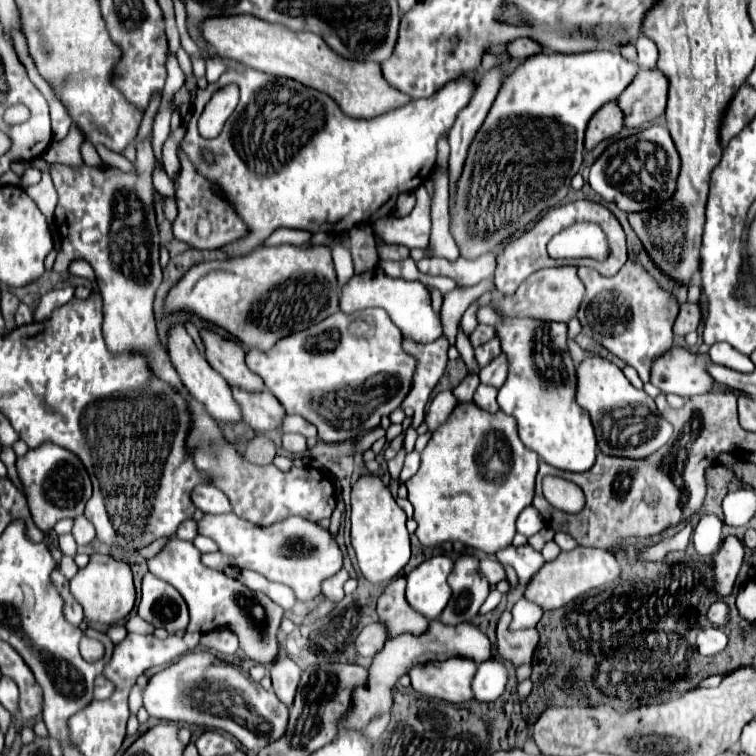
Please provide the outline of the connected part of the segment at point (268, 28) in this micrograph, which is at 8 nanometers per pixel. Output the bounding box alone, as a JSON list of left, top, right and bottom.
[200,15,410,119]

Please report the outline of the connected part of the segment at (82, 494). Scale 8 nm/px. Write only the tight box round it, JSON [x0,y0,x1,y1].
[16,443,92,531]

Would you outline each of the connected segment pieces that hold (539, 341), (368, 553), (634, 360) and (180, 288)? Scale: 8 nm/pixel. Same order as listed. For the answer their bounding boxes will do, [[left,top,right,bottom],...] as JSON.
[[496,317,596,471],[352,473,410,583],[578,253,678,383],[166,245,338,351]]

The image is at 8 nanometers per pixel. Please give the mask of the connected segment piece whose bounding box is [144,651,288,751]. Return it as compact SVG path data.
M192 651L192 653L186 653L184 657L180 657L176 663L162 669L160 673L152 675L144 689L144 707L148 709L150 717L162 719L162 721L192 723L192 725L222 729L226 733L232 733L244 747L254 749L254 751L258 751L262 745L276 741L278 737L282 737L282 733L286 731L286 721L288 721L288 707L282 705L282 701L278 701L278 697L272 691L264 691L262 687L258 687L250 679L250 675L244 671L242 671L242 687L240 687L238 683L230 681L230 677L226 677L226 675L206 673L208 669L234 669L234 667L222 663L208 651Z

